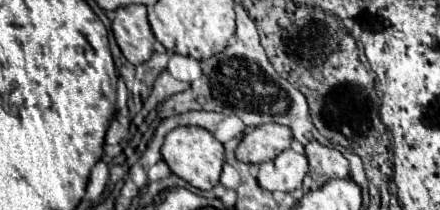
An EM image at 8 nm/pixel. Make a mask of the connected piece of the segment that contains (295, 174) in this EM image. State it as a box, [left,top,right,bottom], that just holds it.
[259,149,307,191]

